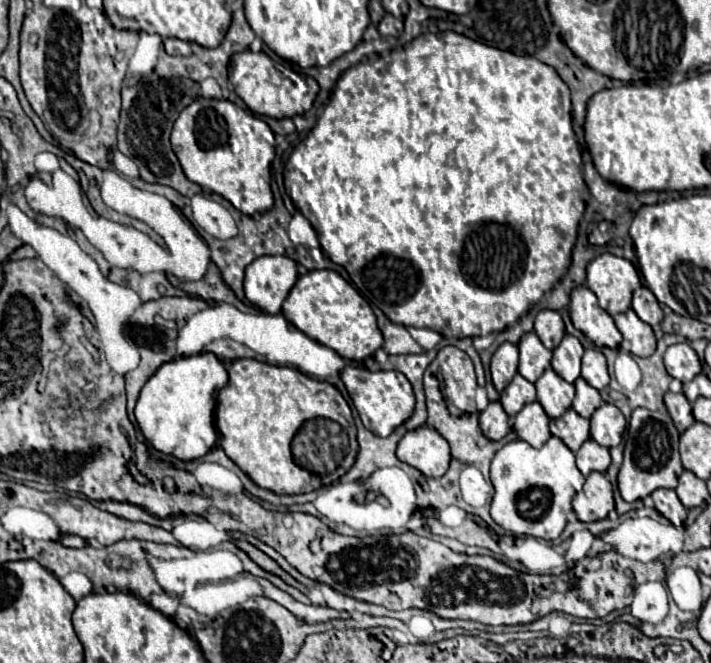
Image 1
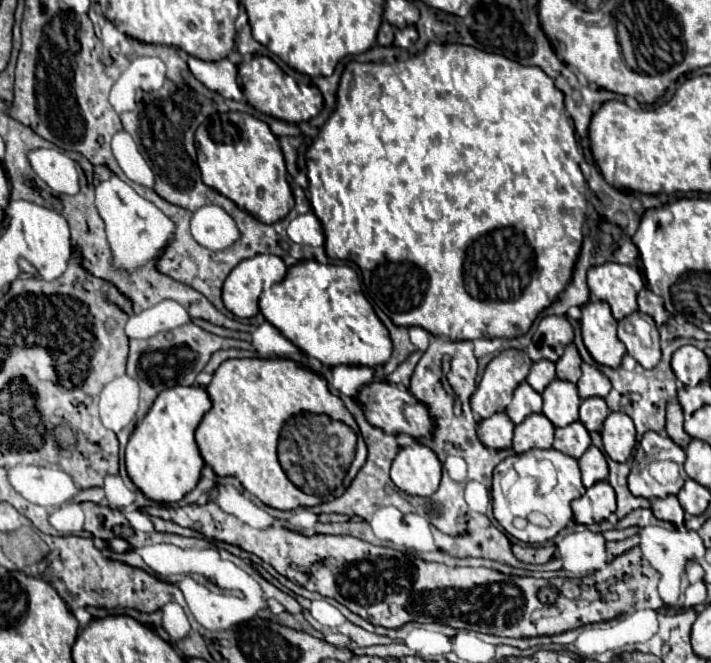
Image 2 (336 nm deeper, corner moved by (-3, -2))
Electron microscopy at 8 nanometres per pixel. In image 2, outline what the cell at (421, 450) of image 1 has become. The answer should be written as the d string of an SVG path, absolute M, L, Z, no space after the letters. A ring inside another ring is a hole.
M415 441L411 447L399 449L391 465L393 483L409 493L429 497L439 489L441 483L441 461L433 449Z

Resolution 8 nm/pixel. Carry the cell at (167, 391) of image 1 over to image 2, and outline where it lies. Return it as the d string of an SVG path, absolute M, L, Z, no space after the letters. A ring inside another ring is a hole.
M175 385L161 391L149 413L137 423L125 449L125 467L145 497L159 503L175 503L195 489L205 461L193 433L209 409L211 399L205 387Z

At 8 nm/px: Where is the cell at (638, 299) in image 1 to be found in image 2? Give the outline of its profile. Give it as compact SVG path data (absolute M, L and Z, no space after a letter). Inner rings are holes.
M643 288L637 295L638 311L651 316L657 327L661 323L667 322L669 313L665 311L664 302L659 299L659 296L651 293L647 288Z

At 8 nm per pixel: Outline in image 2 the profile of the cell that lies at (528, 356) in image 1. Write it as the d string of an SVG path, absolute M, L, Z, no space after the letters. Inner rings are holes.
M541 359L541 361L535 361L529 375L527 375L527 383L537 391L537 393L543 393L543 389L555 379L555 363L547 361L547 359Z

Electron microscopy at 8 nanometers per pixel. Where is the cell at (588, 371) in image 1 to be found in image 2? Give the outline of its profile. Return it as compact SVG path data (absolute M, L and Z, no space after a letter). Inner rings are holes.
M583 363L581 365L583 375L577 381L579 387L579 397L587 399L587 397L605 397L611 391L611 381L593 365Z

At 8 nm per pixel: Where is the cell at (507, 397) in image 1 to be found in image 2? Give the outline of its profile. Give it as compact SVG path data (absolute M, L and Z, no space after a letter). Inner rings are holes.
M525 381L515 389L513 401L505 409L505 413L511 417L513 423L521 423L527 415L539 411L541 411L541 395L533 391Z

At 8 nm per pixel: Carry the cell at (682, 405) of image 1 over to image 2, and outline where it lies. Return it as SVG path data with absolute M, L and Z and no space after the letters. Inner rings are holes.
M669 403L667 405L667 435L679 445L679 447L687 447L691 437L687 435L687 431L683 429L683 409L679 403Z

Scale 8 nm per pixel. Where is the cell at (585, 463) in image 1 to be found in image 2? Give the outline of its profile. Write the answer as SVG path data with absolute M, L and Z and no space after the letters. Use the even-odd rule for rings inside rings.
M591 445L583 453L583 457L579 459L579 467L581 467L581 475L583 475L583 485L585 487L595 485L597 481L605 481L607 475L609 475L607 459L595 445Z

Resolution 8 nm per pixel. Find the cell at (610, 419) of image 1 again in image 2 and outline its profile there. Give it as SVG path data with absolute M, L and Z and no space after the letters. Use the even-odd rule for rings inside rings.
M609 413L609 417L605 419L603 431L603 447L607 451L607 455L613 461L625 463L635 447L635 429L633 429L633 421L629 415L625 413Z

